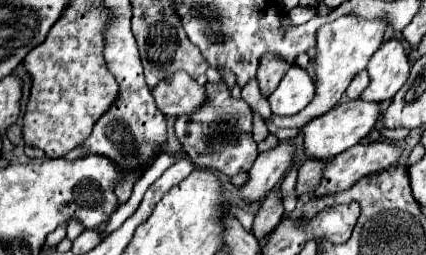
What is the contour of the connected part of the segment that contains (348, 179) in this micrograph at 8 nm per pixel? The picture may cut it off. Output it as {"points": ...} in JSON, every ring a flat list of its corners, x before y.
{"points":[[387,139,369,145,355,145,347,149,347,153,339,153,339,157,333,157,329,163,325,163,321,183,313,189,311,197,323,197,351,189,351,185,355,185,361,177,395,165,399,157,401,149]]}

